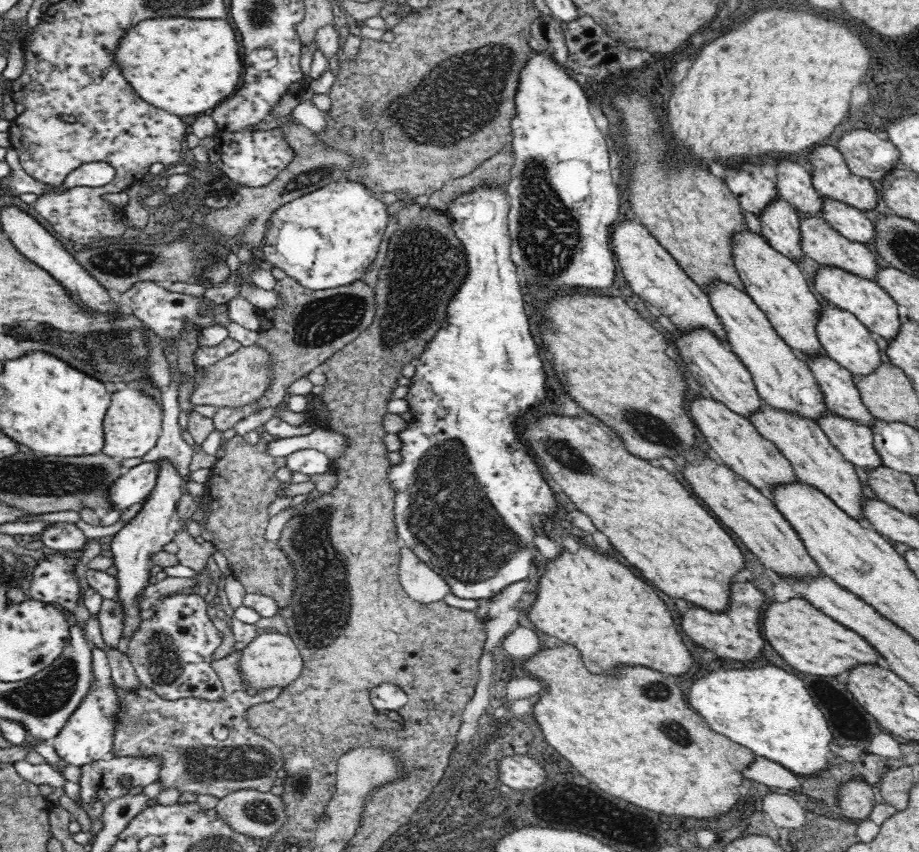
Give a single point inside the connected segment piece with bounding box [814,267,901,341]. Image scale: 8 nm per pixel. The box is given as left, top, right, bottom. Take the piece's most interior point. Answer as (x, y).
(866, 299)

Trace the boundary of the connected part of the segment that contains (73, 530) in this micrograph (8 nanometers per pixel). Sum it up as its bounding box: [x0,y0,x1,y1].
[41,522,87,550]

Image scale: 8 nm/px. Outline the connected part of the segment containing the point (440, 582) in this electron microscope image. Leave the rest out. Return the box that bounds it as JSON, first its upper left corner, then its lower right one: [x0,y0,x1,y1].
[399,539,450,604]

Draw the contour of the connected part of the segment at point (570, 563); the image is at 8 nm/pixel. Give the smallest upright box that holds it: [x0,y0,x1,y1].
[528,544,692,677]

